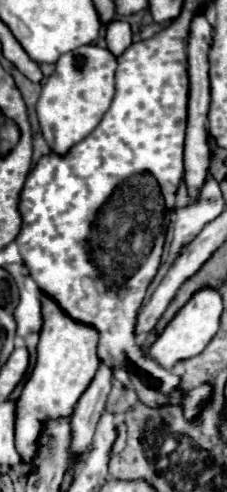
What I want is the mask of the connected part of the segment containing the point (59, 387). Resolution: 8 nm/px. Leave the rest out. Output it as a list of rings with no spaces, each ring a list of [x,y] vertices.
[[[40,290],[40,304],[42,304],[42,330],[40,340],[36,346],[36,368],[32,370],[28,382],[18,400],[16,408],[16,448],[20,450],[22,458],[26,460],[22,468],[22,476],[30,470],[30,458],[36,452],[36,438],[42,430],[44,420],[58,418],[72,414],[80,394],[86,390],[90,380],[94,378],[100,360],[96,358],[96,342],[98,334],[92,326],[80,326],[80,322],[72,322],[48,294]]]

